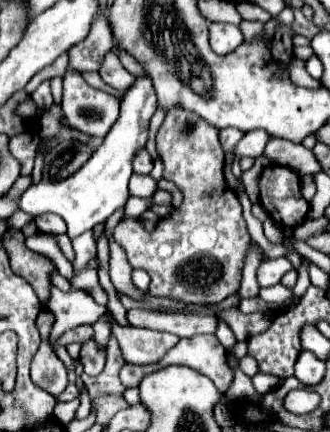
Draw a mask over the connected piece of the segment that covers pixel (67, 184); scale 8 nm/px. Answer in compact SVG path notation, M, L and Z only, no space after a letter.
M148 75L136 77L136 81L124 91L120 99L118 121L112 125L110 133L106 135L102 145L94 151L94 155L88 159L88 163L64 181L58 183L40 181L38 185L28 187L18 207L30 213L32 217L46 211L60 215L70 229L70 239L78 237L84 231L90 231L98 223L104 223L114 211L122 209L126 201L132 197L128 189L128 181L132 175L132 161L136 153L146 147L148 125L156 109L158 109L158 99L154 93L152 79Z

